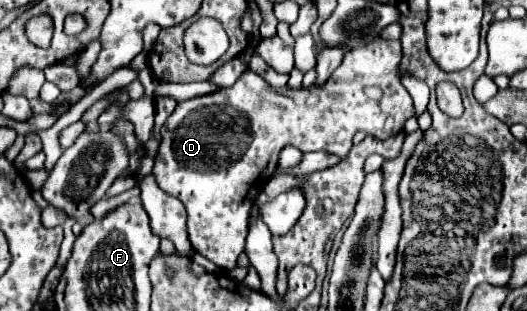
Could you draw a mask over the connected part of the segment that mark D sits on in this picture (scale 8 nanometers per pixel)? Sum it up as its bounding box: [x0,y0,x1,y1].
[153,39,415,269]

